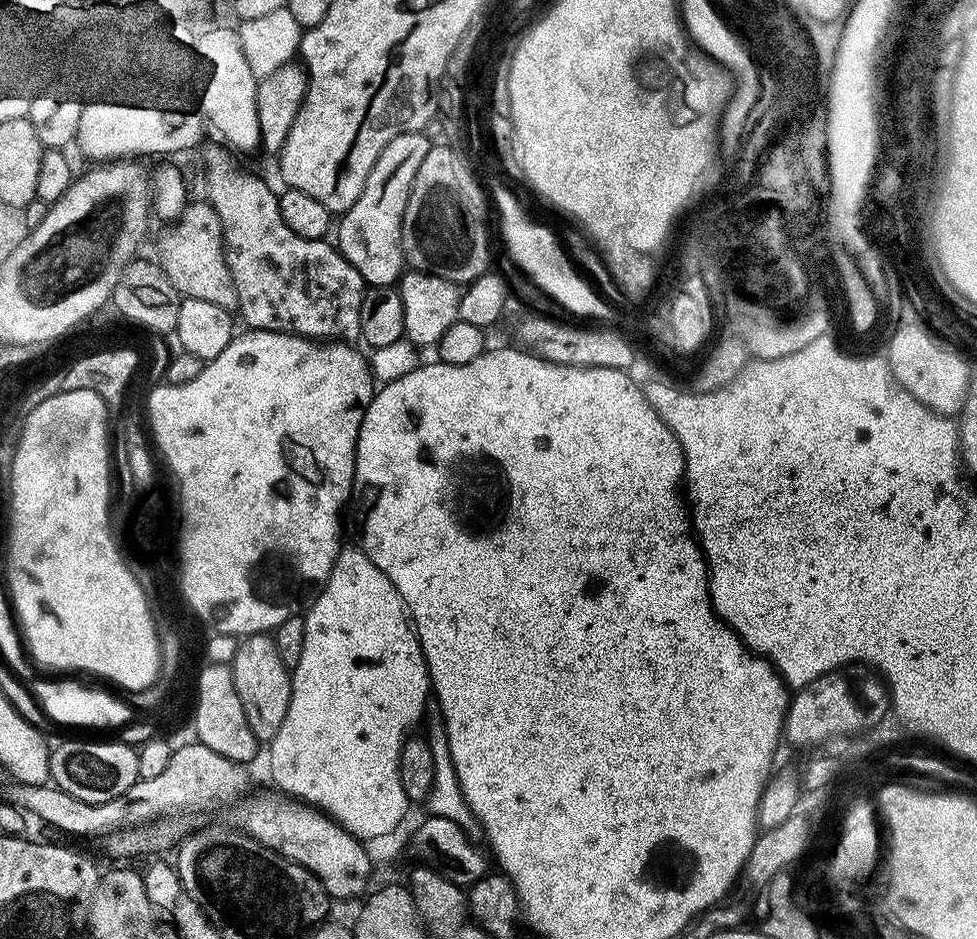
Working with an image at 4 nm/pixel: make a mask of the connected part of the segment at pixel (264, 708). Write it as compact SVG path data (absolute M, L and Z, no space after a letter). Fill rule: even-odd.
M268 634L243 637L236 645L236 653L230 661L232 682L242 704L246 710L246 722L255 734L257 741L267 742L274 738L286 716L292 677L289 665L279 656L273 637Z

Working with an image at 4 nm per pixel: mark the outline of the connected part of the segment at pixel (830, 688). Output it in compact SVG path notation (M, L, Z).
M837 670L822 674L791 697L782 727L785 741L789 740L790 743L804 748L807 744L820 744L831 736L844 736L847 732L861 731L860 704L855 696L857 693L854 691L853 681L849 677L848 681L842 673L843 671Z

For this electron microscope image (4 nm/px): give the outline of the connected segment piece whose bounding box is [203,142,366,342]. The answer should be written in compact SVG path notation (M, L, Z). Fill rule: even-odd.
M215 143L203 149L204 184L208 187L206 200L218 214L218 222L222 222L224 256L230 266L230 278L234 278L238 316L240 312L241 318L248 323L245 325L257 332L289 332L292 336L307 336L321 342L359 341L362 298L366 291L362 274L341 254L335 243L294 234L294 230L282 222L279 195L275 191L272 193L266 181L243 172L232 161L233 153L223 143Z

